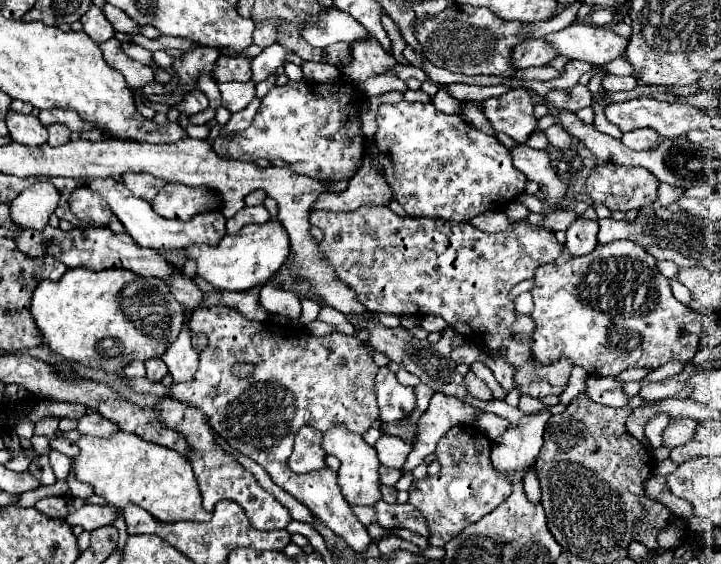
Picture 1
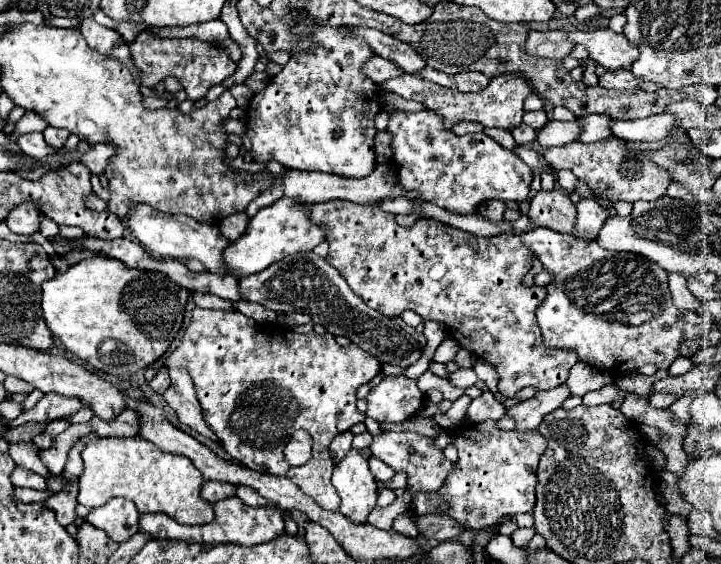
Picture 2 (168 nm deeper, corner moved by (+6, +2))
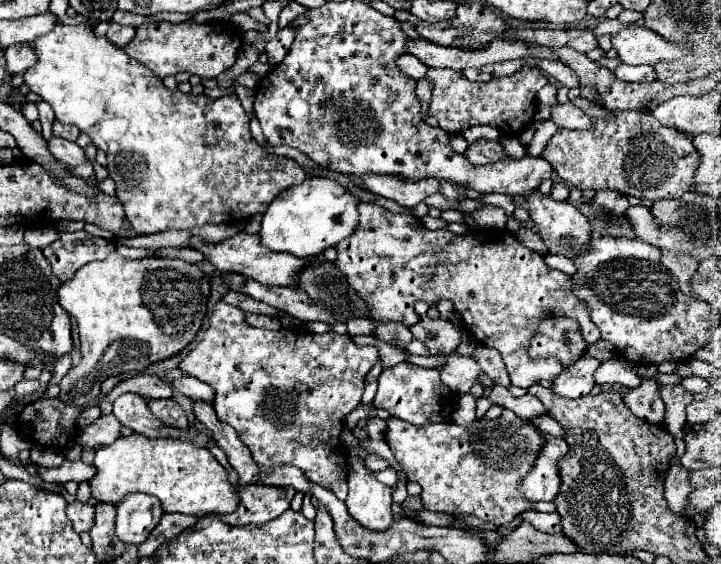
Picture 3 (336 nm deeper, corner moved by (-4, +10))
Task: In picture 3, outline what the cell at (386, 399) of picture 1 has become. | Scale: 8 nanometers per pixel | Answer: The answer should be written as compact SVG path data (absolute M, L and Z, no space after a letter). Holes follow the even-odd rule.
M401 362L381 372L373 404L377 408L387 410L395 418L407 420L415 426L423 426L429 422L449 422L451 420L449 414L453 410L453 398L455 396L451 394L451 390L441 382L439 370L429 370L409 362Z

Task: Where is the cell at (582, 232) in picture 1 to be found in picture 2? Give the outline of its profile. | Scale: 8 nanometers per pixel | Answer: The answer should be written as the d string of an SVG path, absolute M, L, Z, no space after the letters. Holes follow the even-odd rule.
M581 200L577 204L577 236L583 240L595 240L603 226L603 220L607 218L609 212L595 200Z

